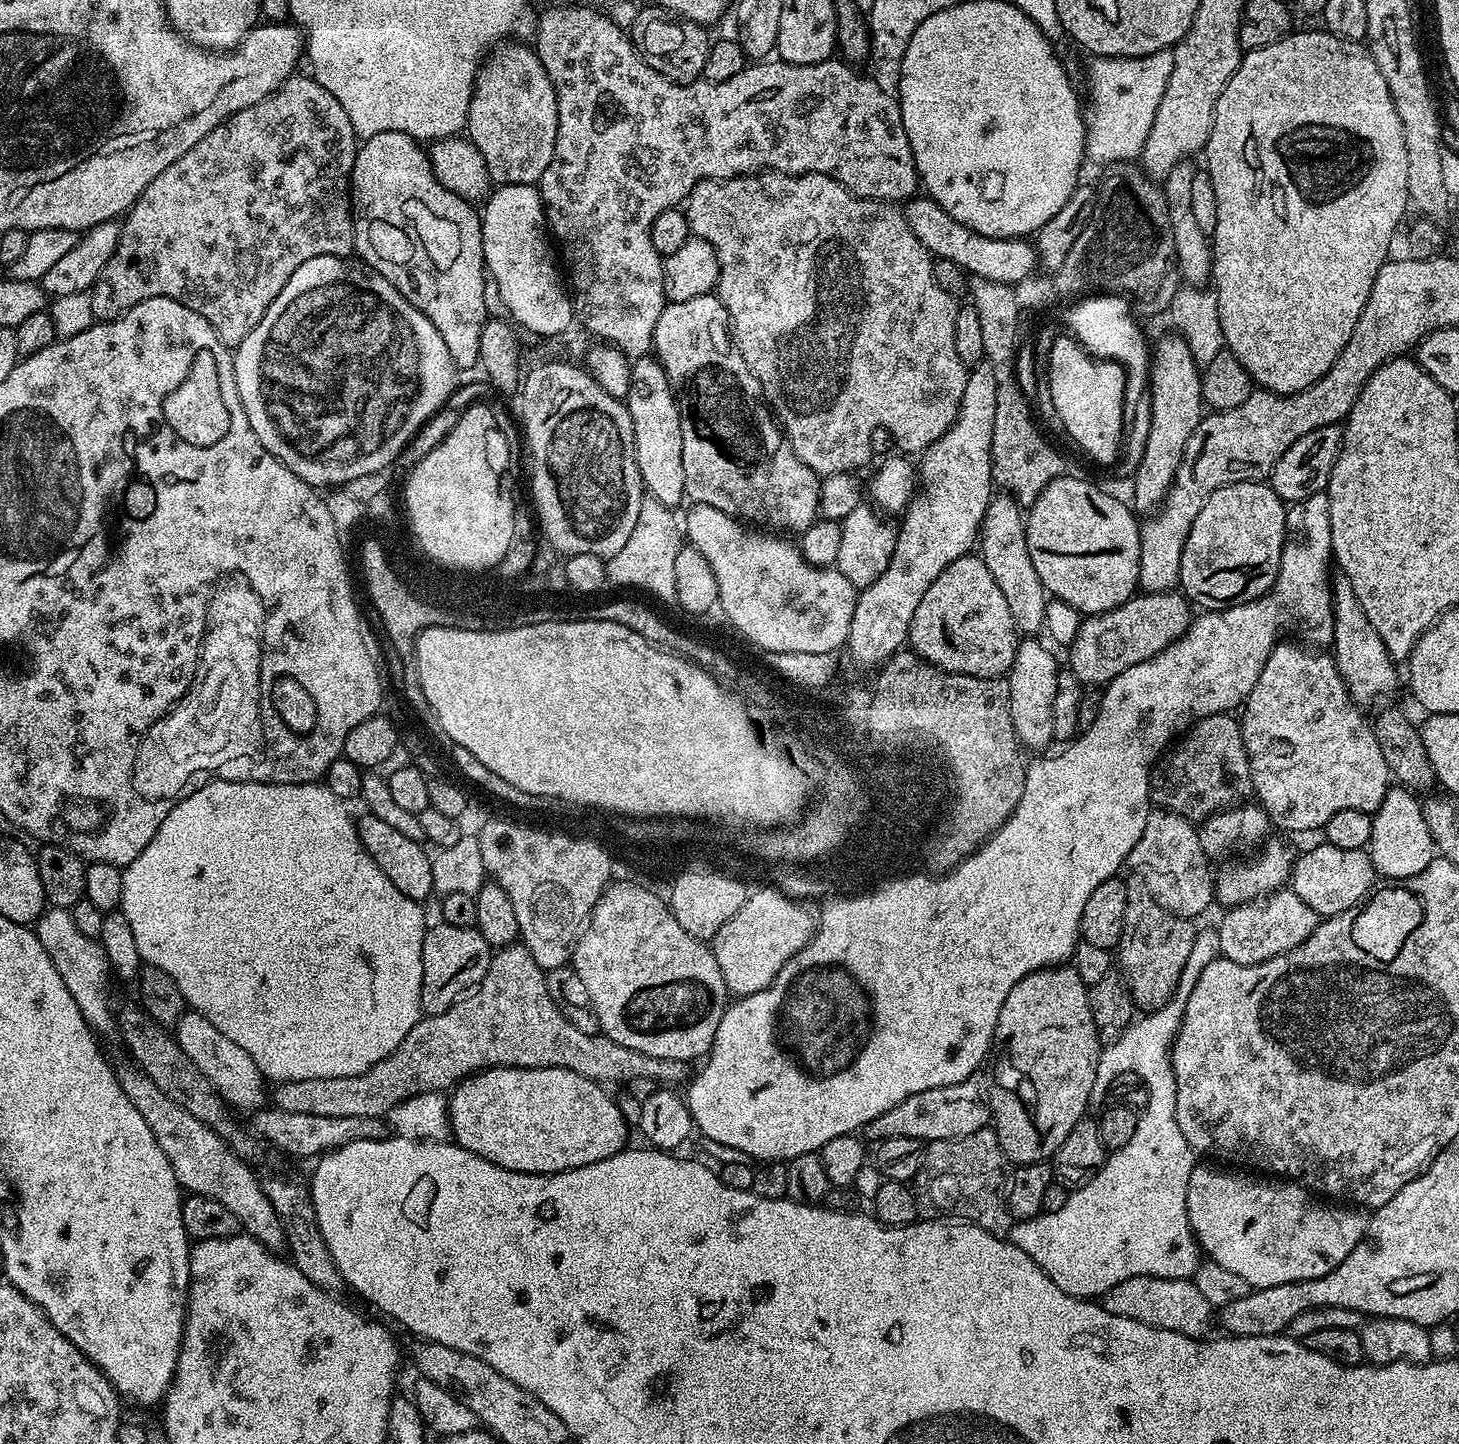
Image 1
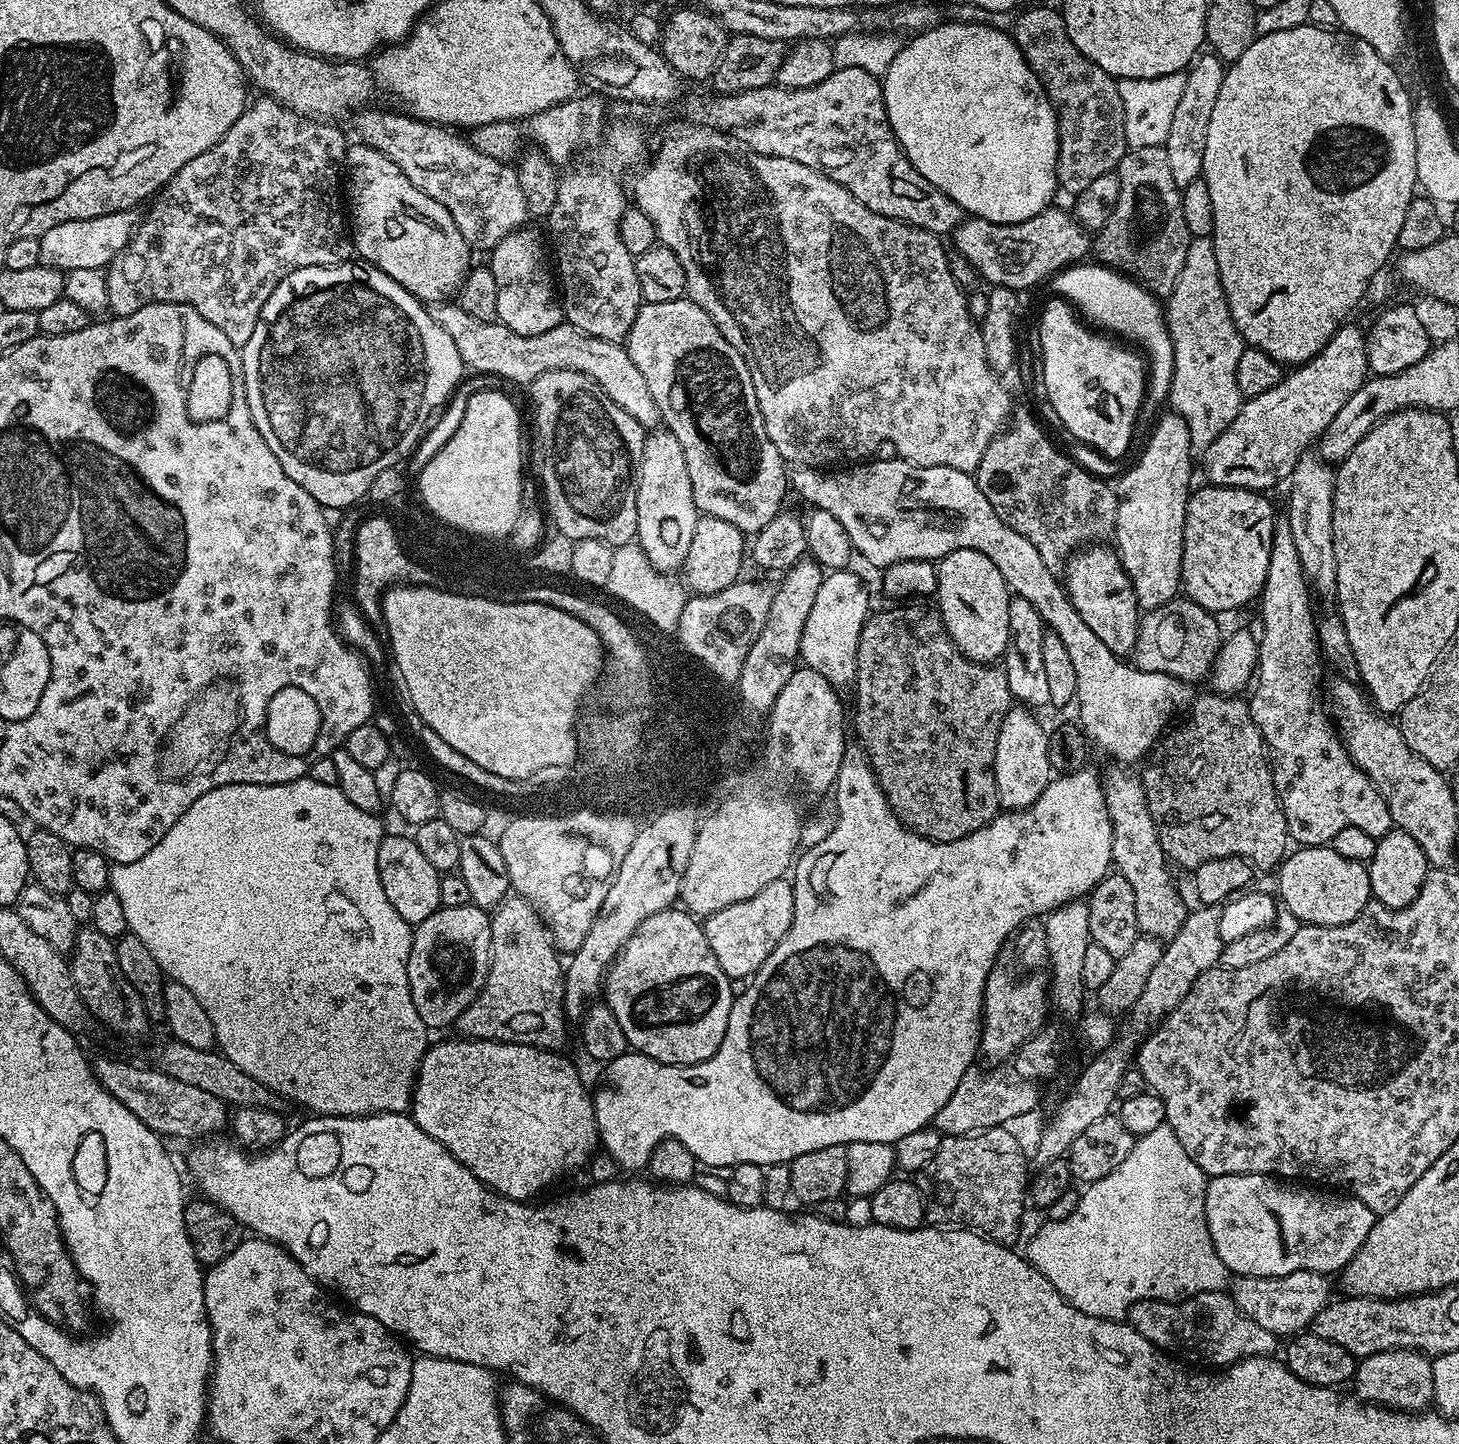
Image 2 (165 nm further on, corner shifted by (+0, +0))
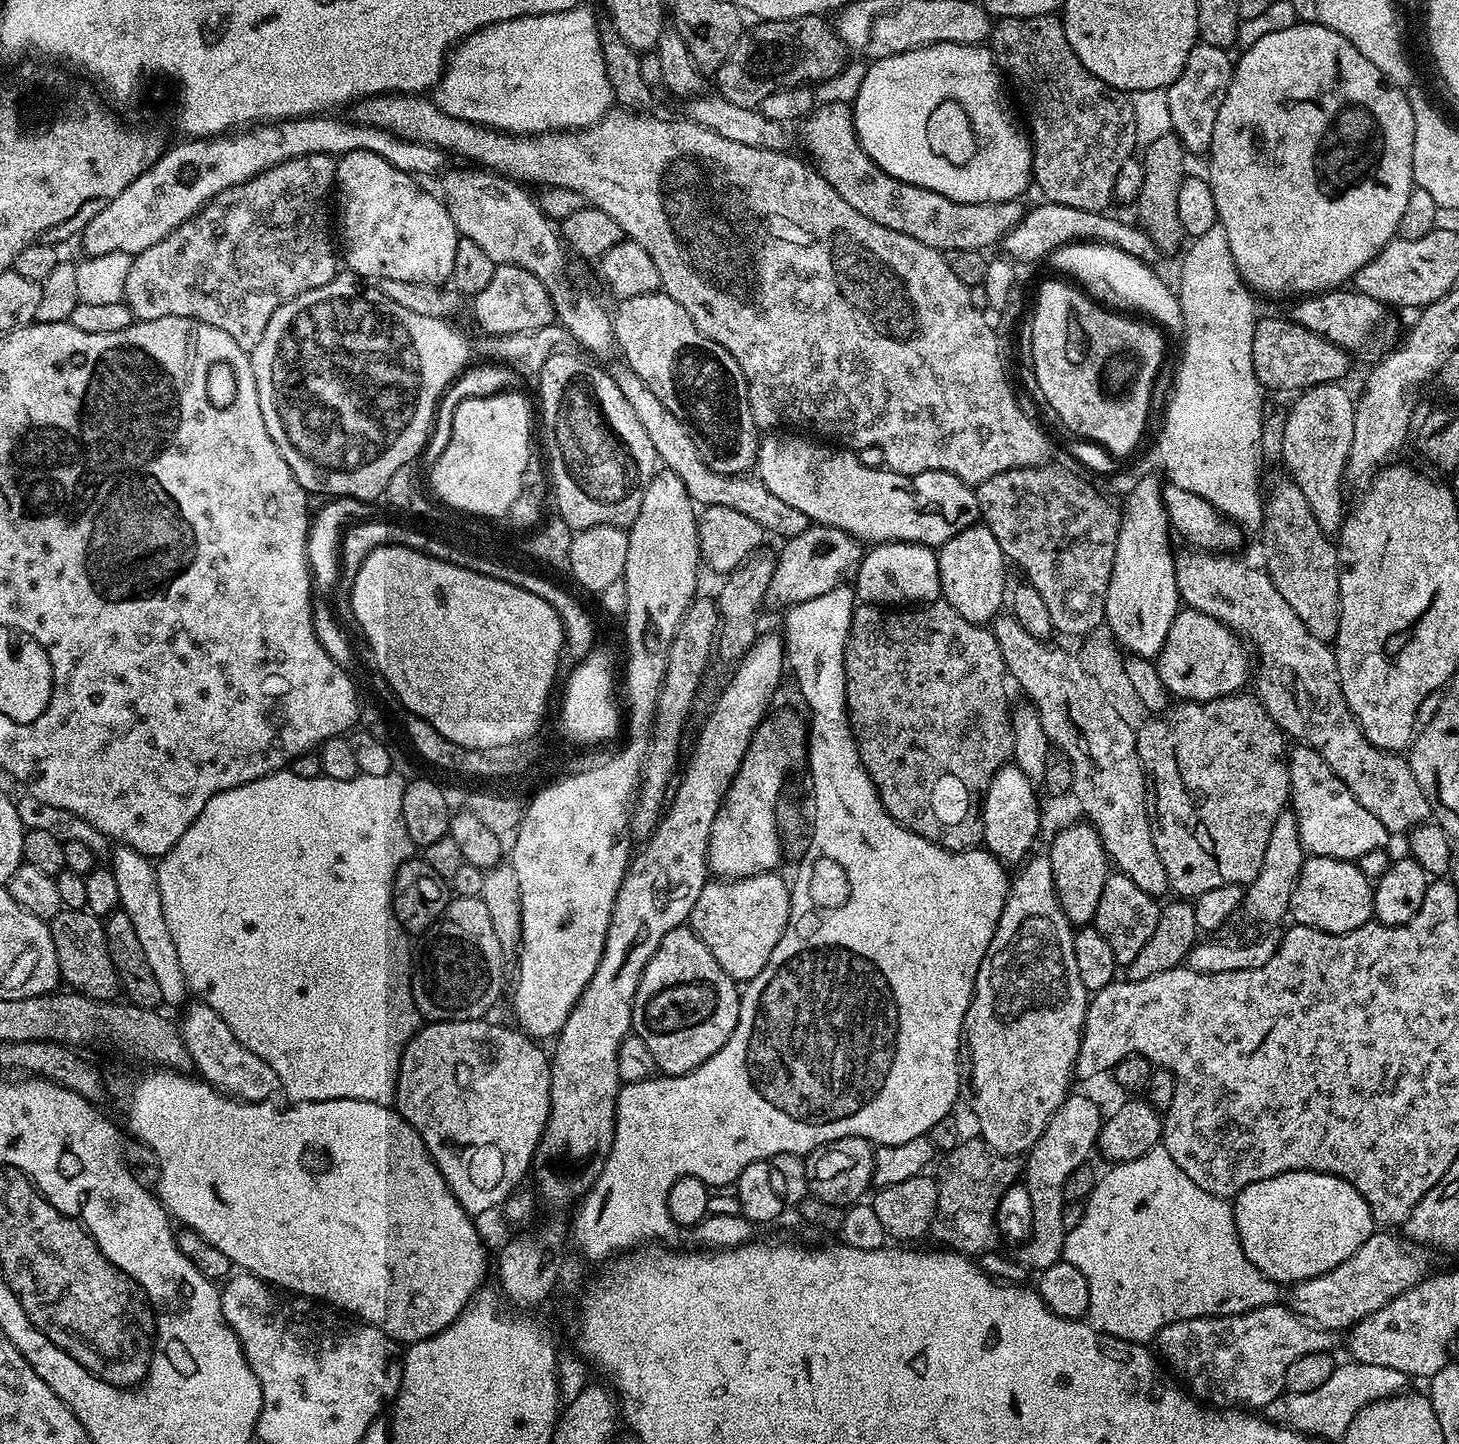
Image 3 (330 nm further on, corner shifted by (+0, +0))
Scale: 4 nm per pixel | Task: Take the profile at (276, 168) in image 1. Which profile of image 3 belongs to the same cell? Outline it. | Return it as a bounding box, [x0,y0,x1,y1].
[124,152,338,350]

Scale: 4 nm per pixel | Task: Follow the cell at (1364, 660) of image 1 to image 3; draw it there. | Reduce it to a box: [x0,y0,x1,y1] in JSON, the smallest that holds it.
[1283,383,1355,536]

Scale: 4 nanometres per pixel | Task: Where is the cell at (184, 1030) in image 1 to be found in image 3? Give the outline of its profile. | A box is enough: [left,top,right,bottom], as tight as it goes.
[110,846,190,1005]

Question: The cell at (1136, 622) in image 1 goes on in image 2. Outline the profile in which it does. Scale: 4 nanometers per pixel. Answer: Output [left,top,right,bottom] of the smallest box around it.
[1130,598,1222,682]

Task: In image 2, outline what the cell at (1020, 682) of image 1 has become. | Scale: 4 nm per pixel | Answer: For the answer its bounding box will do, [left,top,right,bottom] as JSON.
[992,706,1054,810]

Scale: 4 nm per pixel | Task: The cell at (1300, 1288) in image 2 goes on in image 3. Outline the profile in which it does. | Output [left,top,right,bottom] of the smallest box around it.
[1291,1230,1426,1330]

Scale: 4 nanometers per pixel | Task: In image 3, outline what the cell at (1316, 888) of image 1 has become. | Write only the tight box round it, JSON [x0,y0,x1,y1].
[1290,855,1373,936]

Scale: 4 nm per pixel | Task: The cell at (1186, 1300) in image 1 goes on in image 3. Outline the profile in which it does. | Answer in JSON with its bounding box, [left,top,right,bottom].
[1154,1304,1336,1410]

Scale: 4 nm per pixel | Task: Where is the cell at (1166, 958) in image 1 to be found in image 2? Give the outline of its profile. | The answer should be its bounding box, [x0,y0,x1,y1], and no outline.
[1102,766,1189,941]

